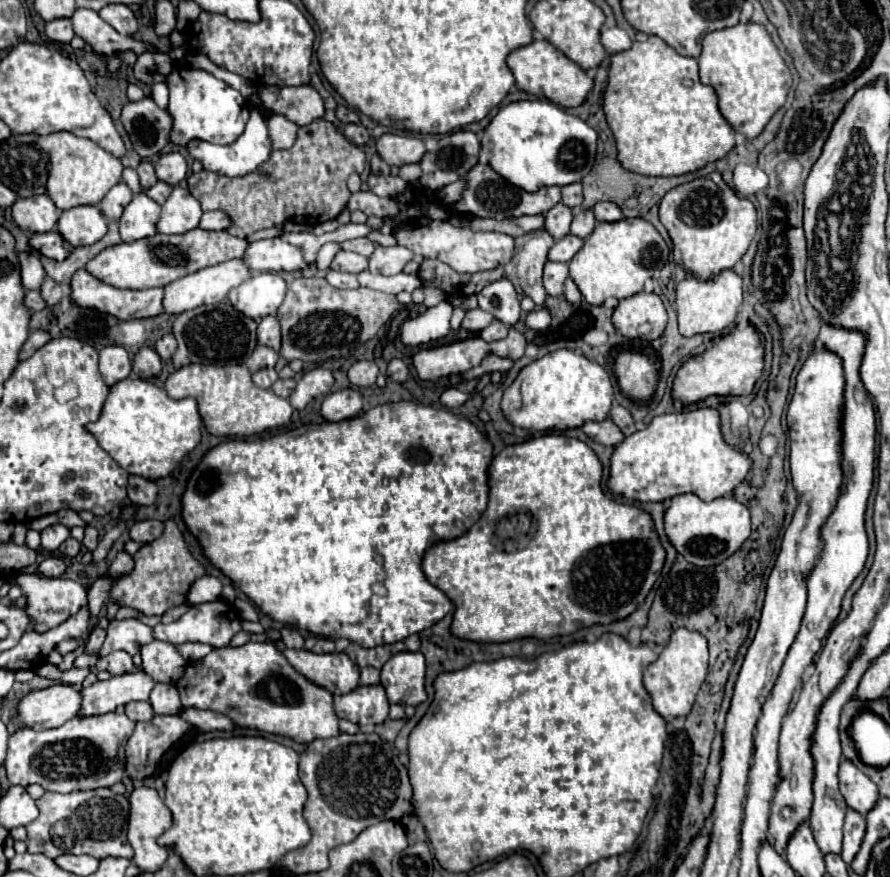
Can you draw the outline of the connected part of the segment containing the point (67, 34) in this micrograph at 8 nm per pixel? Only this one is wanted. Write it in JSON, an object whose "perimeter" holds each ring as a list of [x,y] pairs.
{"perimeter":[[[66,17],[48,21],[48,23],[46,23],[46,35],[48,35],[48,39],[58,41],[58,43],[70,43],[72,37],[74,37],[72,21],[66,19]]]}

